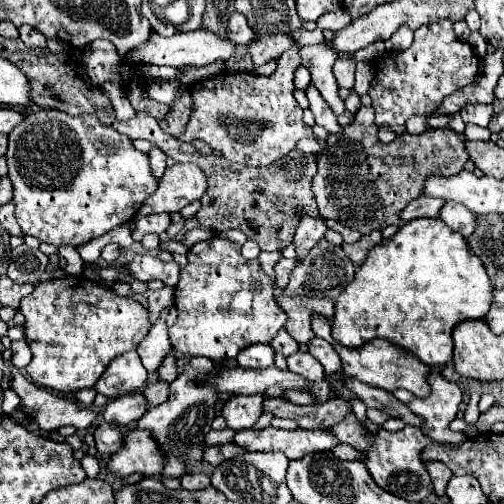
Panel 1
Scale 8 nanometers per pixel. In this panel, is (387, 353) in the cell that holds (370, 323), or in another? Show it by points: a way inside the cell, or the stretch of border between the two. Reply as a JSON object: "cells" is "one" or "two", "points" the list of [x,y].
{"cells":"two","points":[[353,348],[359,348],[359,346],[363,346],[363,344],[376,339],[383,339],[415,356]]}

